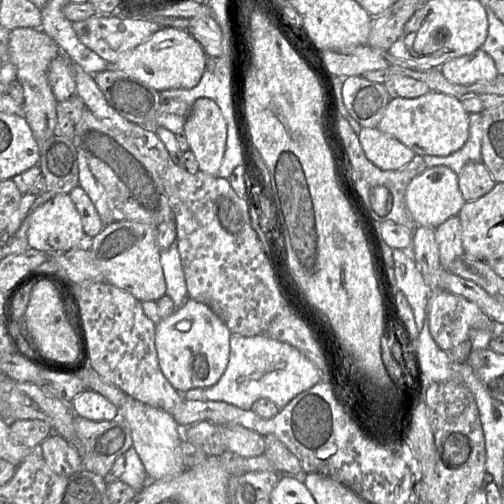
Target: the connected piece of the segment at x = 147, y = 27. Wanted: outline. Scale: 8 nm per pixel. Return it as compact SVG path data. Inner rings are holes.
M96 14L82 21L72 22L72 27L79 41L108 63L116 62L161 28L154 22L124 18L115 14Z

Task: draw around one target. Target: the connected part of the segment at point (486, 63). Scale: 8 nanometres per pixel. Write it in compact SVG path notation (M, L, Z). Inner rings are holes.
M483 49L447 60L440 71L448 81L458 85L492 81L499 74L494 60Z

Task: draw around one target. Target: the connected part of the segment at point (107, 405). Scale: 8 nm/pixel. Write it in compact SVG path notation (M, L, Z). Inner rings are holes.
M88 389L73 399L71 408L76 416L93 421L110 421L120 416L120 409L113 403Z

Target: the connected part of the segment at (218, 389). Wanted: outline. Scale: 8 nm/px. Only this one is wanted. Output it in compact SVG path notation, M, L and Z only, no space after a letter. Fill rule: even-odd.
M232 334L229 361L219 381L211 387L190 389L183 394L183 397L187 401L223 401L243 410L251 410L256 400L267 398L275 403L279 409L282 409L295 396L313 387L321 380L320 371L314 364L290 344L270 338L266 334L249 337Z

